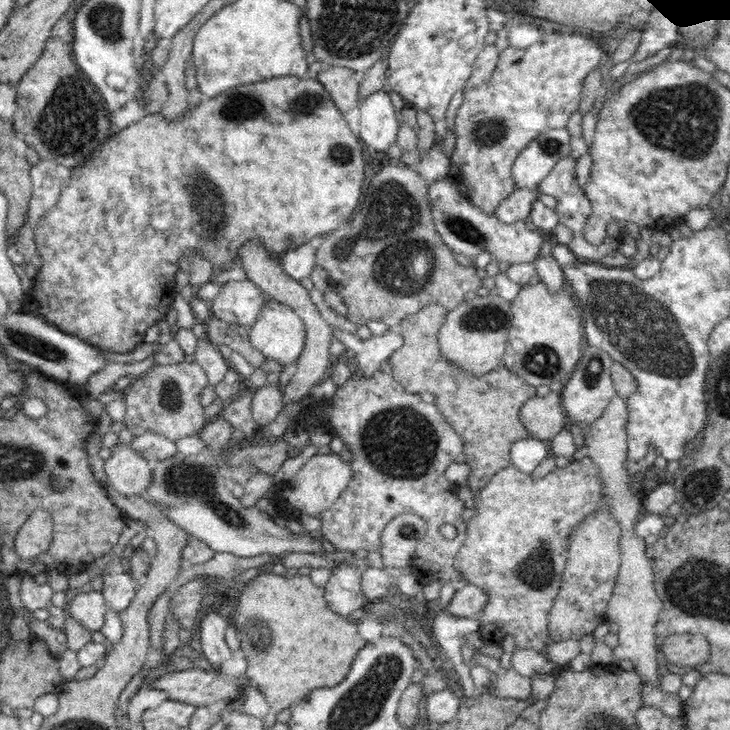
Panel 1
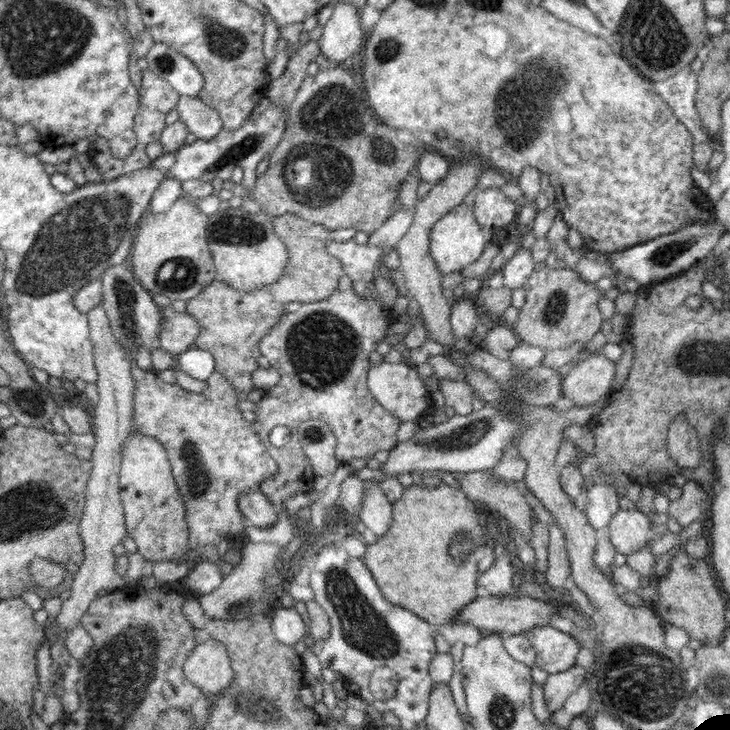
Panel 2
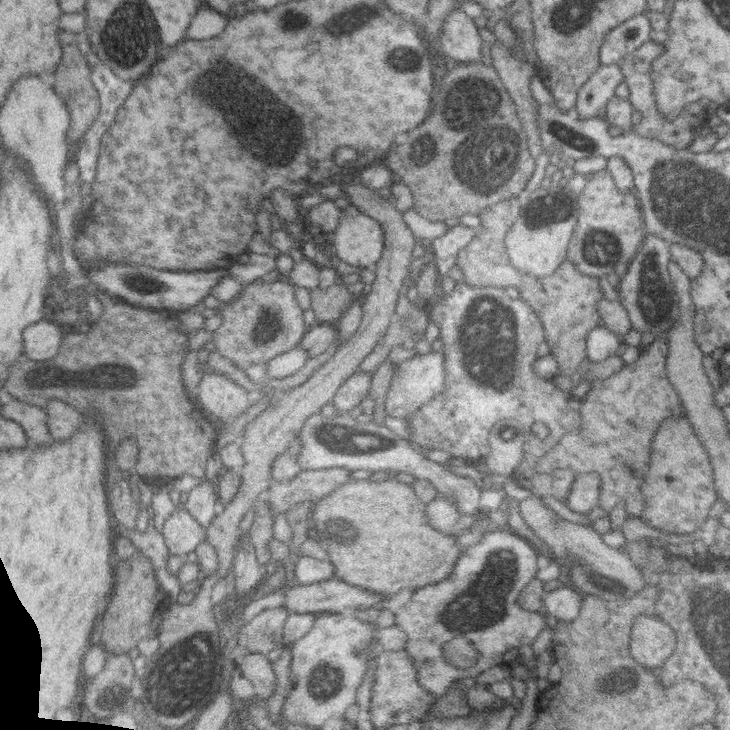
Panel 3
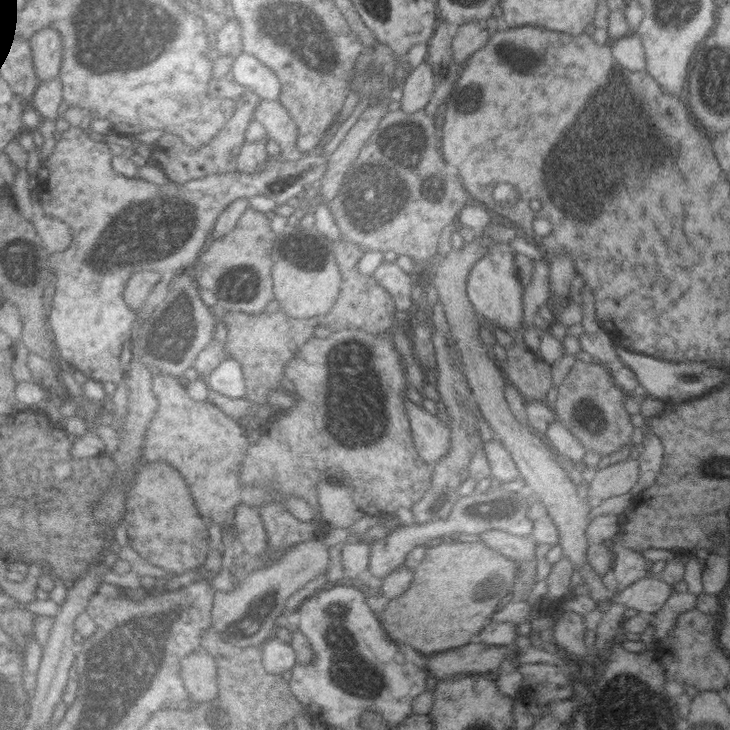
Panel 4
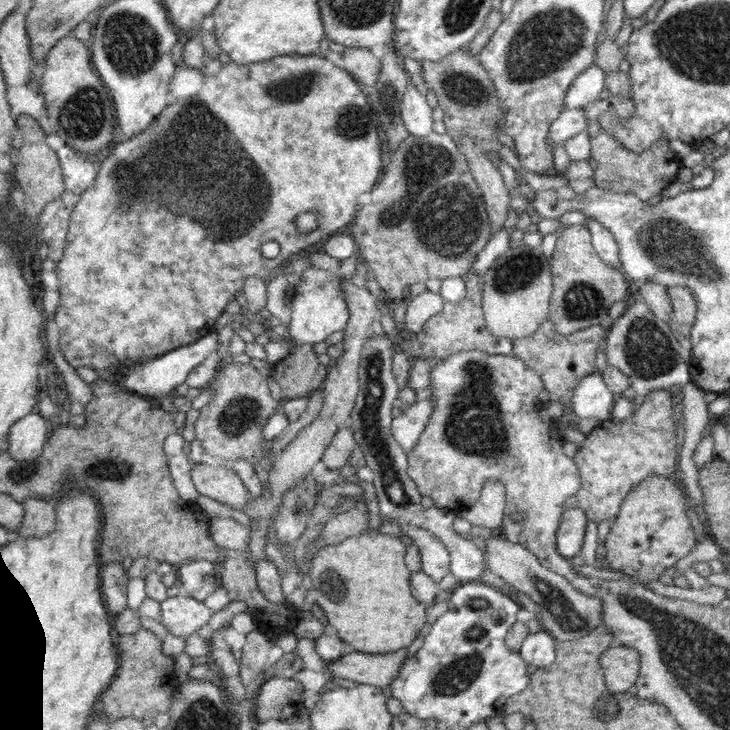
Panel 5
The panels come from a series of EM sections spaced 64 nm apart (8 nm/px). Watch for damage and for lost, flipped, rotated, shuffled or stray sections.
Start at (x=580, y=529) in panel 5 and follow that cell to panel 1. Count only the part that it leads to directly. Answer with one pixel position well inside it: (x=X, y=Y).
(x=466, y=601)

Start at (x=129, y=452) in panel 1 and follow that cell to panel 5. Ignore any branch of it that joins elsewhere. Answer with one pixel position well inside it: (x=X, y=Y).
(x=221, y=483)

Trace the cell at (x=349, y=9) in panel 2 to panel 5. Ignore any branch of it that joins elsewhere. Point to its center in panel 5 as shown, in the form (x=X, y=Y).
(x=416, y=115)

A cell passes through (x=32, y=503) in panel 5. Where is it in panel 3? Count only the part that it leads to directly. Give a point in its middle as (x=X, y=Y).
(x=63, y=419)

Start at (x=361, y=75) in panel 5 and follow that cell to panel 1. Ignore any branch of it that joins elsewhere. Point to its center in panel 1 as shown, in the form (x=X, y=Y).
(x=342, y=84)

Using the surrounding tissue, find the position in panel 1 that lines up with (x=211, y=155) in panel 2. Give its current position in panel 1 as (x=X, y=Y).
(x=508, y=242)

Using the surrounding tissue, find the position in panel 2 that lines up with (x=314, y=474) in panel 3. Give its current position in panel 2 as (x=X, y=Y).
(x=480, y=475)

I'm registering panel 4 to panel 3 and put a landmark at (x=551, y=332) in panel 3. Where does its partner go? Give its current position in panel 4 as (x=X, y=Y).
(x=285, y=369)

